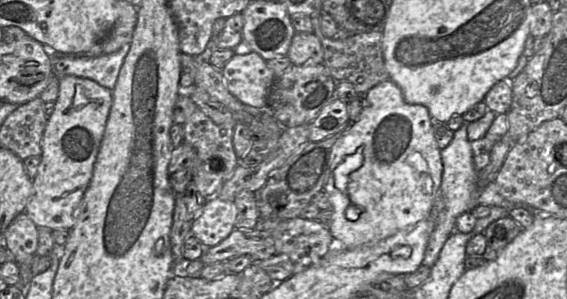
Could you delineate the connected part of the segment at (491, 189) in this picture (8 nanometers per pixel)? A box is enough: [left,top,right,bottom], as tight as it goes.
[422,122,509,268]

